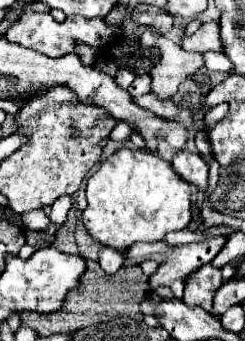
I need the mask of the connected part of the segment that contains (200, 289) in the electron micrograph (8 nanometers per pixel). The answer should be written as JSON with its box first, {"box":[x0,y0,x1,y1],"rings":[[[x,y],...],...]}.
{"box":[184,264,222,318],"rings":[[[212,264],[202,266],[202,270],[196,270],[190,278],[186,278],[186,290],[184,290],[184,304],[186,306],[200,306],[208,314],[220,318],[220,314],[214,314],[212,310],[212,298],[214,292],[222,286],[222,274]]]}

